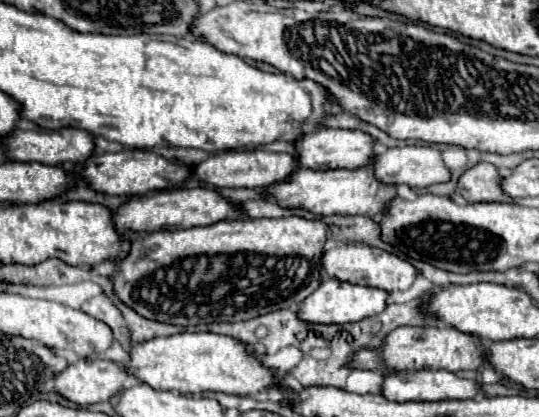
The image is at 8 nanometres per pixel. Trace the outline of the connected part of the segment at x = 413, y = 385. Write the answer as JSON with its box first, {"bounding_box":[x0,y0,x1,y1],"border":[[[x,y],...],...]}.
{"bounding_box":[384,369,482,401],"border":[[[422,369],[414,373],[390,373],[384,379],[384,397],[390,401],[442,401],[472,399],[482,393],[476,379],[462,379],[450,371]]]}

